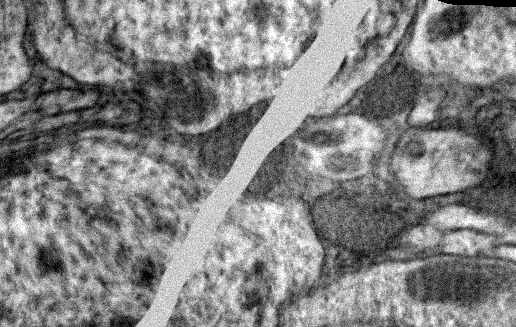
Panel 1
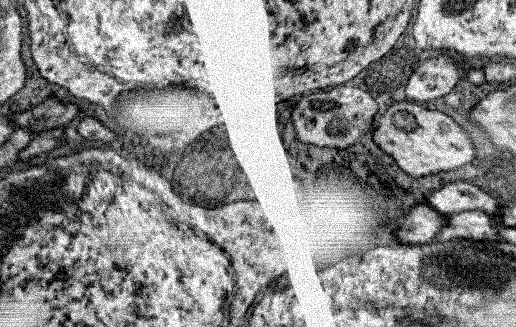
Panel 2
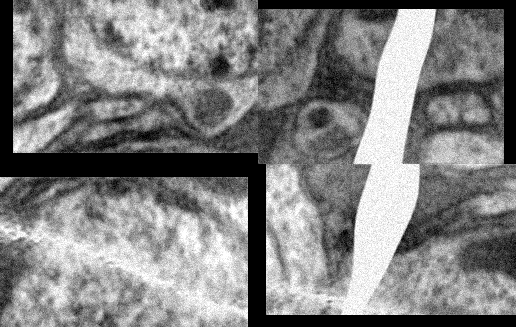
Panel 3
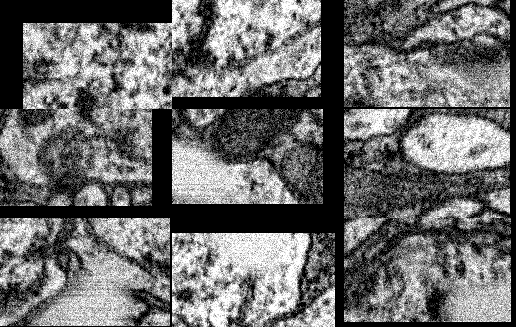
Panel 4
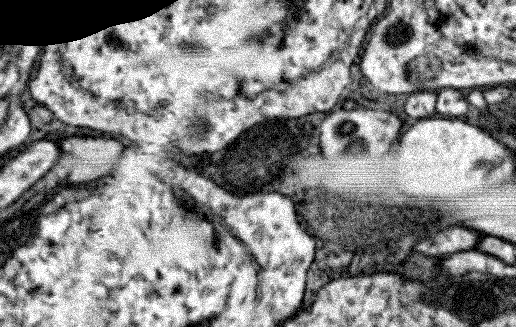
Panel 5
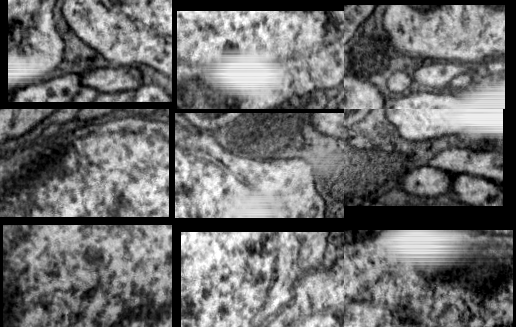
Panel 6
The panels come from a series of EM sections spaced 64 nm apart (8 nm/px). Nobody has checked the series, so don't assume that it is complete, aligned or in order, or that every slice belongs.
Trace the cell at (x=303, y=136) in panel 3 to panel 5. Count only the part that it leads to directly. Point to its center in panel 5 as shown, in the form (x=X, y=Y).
(x=349, y=137)

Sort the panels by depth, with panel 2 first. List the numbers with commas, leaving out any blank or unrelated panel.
2, 1, 6, 3, 5, 4

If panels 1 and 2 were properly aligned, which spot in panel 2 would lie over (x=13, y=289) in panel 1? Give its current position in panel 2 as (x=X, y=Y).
(x=21, y=292)

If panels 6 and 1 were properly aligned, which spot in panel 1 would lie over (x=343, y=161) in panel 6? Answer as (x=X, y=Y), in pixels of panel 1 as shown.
(x=339, y=201)

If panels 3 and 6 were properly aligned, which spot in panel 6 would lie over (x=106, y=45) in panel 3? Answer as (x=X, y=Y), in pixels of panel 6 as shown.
(x=110, y=4)

